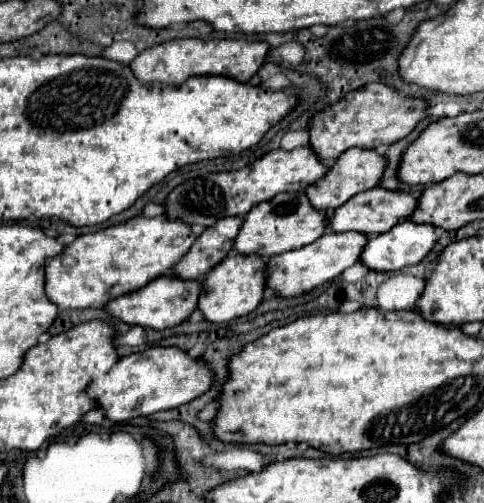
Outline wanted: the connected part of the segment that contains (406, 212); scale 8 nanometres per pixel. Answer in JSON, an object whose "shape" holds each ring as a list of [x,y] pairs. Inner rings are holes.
{"shape":[[[381,186],[373,190],[365,190],[353,200],[347,200],[343,206],[339,206],[331,216],[329,216],[329,228],[335,232],[345,232],[345,230],[357,230],[365,232],[367,236],[377,236],[379,232],[389,232],[393,224],[399,224],[401,220],[407,220],[413,214],[413,208],[417,208],[417,198],[411,196],[405,190],[385,190]]]}

